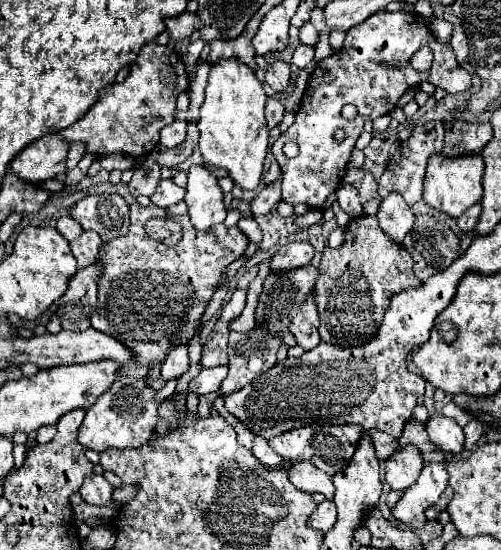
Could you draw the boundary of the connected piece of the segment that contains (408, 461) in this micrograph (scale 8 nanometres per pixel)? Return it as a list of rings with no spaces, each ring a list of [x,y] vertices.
[[[408,444],[408,446],[400,448],[398,452],[394,452],[386,460],[384,480],[388,482],[388,486],[392,490],[404,492],[418,480],[418,476],[422,472],[422,466],[424,466],[422,452],[418,450],[418,446]]]

